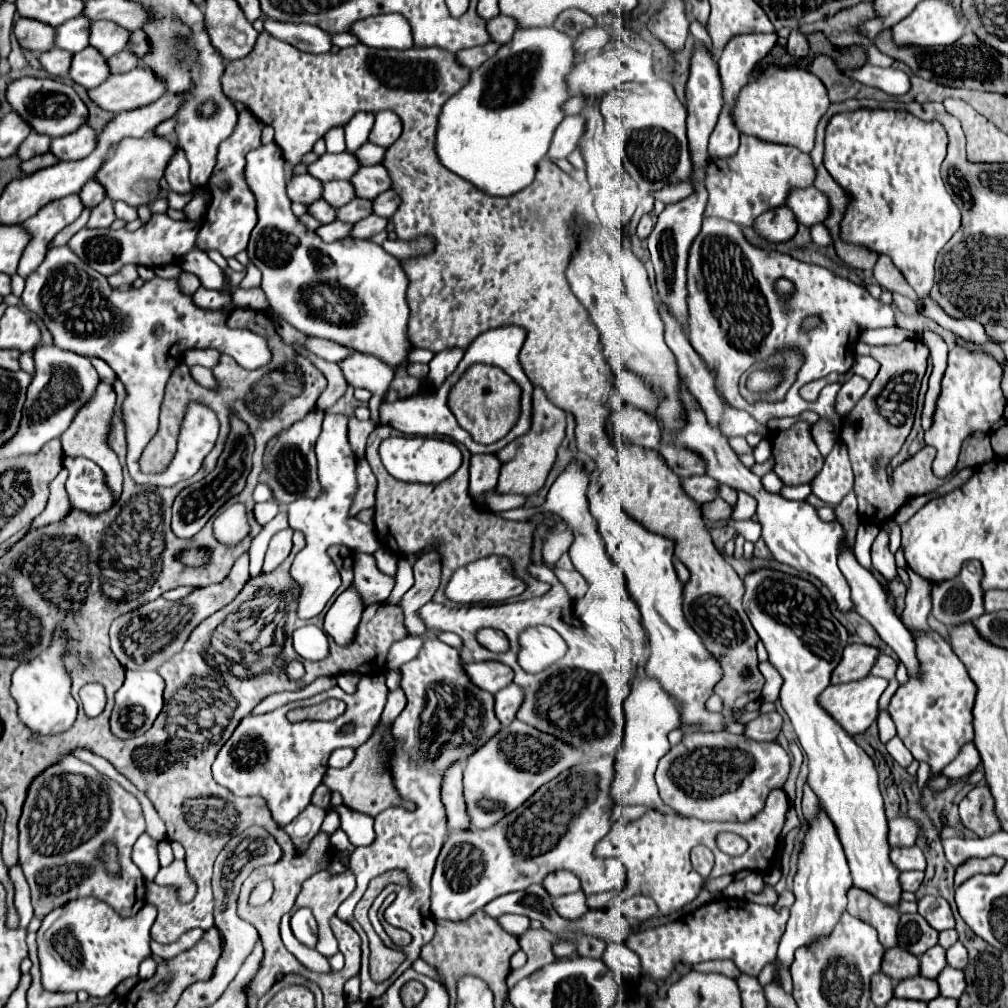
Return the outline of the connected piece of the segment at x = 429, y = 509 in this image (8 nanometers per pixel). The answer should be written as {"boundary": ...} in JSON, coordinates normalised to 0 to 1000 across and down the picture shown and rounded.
{"boundary":[[[376,422],[372,425],[364,437],[362,451],[364,458],[361,456],[353,458],[355,486],[349,496],[347,510],[357,508],[359,504],[369,504],[371,484],[375,477],[371,520],[373,520],[377,538],[397,552],[417,550],[423,546],[435,548],[438,552],[438,573],[437,573],[438,583],[442,583],[448,567],[454,562],[462,562],[470,556],[476,556],[488,550],[506,554],[508,562],[512,565],[518,565],[516,571],[520,571],[522,562],[526,560],[528,526],[531,522],[527,516],[520,518],[500,516],[488,508],[470,504],[470,496],[464,490],[466,448],[460,442],[454,442],[460,456],[458,456],[458,462],[452,466],[452,470],[448,470],[448,474],[444,474],[442,478],[435,478],[433,481],[397,478],[384,468],[375,449],[377,439],[386,433],[384,425],[386,425],[384,422]]]}

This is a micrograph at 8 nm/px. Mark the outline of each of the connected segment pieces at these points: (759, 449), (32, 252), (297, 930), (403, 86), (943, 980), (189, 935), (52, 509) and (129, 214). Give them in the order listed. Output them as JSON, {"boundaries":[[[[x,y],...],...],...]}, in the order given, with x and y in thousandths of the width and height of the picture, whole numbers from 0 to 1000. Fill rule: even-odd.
{"boundaries":[[[[756,437],[752,442],[748,442],[748,446],[746,446],[746,452],[748,452],[748,456],[752,458],[752,460],[756,460],[756,458],[760,458],[766,450],[764,450],[764,437]]],[[[73,192],[67,196],[60,196],[56,200],[50,200],[48,204],[44,204],[44,208],[40,208],[40,212],[34,212],[32,216],[28,216],[28,220],[22,220],[24,228],[32,232],[32,240],[28,240],[18,262],[18,272],[22,276],[28,276],[28,272],[32,272],[40,264],[52,236],[62,226],[71,222],[81,208],[83,204],[77,192]]],[[[300,900],[294,903],[294,905],[290,907],[288,917],[290,917],[292,929],[294,929],[300,937],[304,937],[304,938],[308,938],[308,940],[313,938],[313,923],[315,923],[315,919],[313,919],[313,913],[312,913],[312,909],[310,909],[309,902]]],[[[258,32],[252,50],[238,60],[226,62],[220,73],[220,87],[228,99],[242,103],[256,119],[262,123],[270,123],[272,141],[278,145],[282,159],[286,163],[298,163],[298,157],[306,153],[323,129],[331,125],[341,125],[353,111],[377,111],[389,109],[397,115],[401,129],[396,138],[383,149],[379,165],[383,165],[389,177],[389,188],[397,196],[397,204],[393,212],[389,212],[387,220],[391,222],[391,230],[399,238],[409,238],[417,232],[427,232],[433,236],[433,248],[427,254],[401,258],[401,270],[407,278],[405,282],[405,304],[407,304],[407,337],[413,345],[423,345],[438,349],[442,345],[458,345],[462,347],[466,339],[484,329],[486,325],[496,323],[518,323],[522,327],[520,343],[514,351],[514,357],[530,383],[540,385],[544,397],[558,407],[565,407],[571,415],[571,438],[575,450],[589,456],[595,466],[595,480],[601,478],[613,480],[613,490],[617,502],[625,512],[629,512],[641,526],[667,534],[671,538],[669,552],[685,565],[685,575],[679,579],[677,589],[677,605],[683,619],[694,629],[698,641],[716,661],[716,673],[710,679],[708,688],[716,692],[718,702],[714,704],[718,712],[728,710],[738,704],[740,698],[754,694],[754,687],[758,681],[758,673],[752,665],[750,653],[750,637],[752,629],[746,623],[738,603],[738,579],[722,556],[710,546],[704,528],[698,522],[694,502],[679,490],[675,482],[675,474],[663,466],[657,452],[651,446],[639,446],[635,442],[611,442],[603,433],[603,411],[605,405],[599,403],[599,389],[605,383],[607,367],[597,351],[597,341],[593,335],[591,323],[585,319],[583,310],[567,292],[560,268],[563,264],[563,256],[567,254],[567,222],[575,222],[579,216],[573,214],[573,192],[569,179],[558,171],[550,161],[540,157],[534,163],[532,177],[528,185],[522,188],[504,194],[504,196],[488,196],[480,190],[472,188],[460,177],[440,169],[433,159],[431,151],[431,131],[433,119],[438,103],[452,93],[464,81],[466,69],[458,67],[448,52],[437,48],[405,48],[405,50],[375,50],[365,48],[361,44],[353,44],[347,48],[339,48],[335,52],[321,54],[306,54],[298,52],[284,42],[276,42],[266,32]]],[[[938,958],[931,970],[929,970],[931,978],[933,978],[933,988],[937,990],[952,990],[952,986],[956,984],[956,964],[954,962],[946,962],[942,958]]],[[[198,921],[190,922],[187,925],[183,925],[175,935],[171,937],[157,937],[157,935],[151,935],[151,942],[187,942],[190,940],[198,931],[200,931],[202,924]]],[[[62,466],[50,480],[50,494],[48,494],[48,500],[44,504],[44,508],[34,516],[32,524],[38,524],[42,520],[48,520],[48,518],[58,518],[62,516],[69,506],[67,506],[67,490],[65,490],[65,484],[63,484],[63,478],[67,474],[67,466]]],[[[115,200],[113,202],[113,212],[115,212],[115,216],[119,216],[123,220],[131,220],[131,218],[137,216],[135,206],[133,204],[127,204],[125,200]]]]}

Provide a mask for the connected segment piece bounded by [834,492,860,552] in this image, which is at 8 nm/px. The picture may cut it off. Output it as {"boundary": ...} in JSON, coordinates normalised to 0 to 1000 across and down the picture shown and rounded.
{"boundary":[[[843,488],[835,496],[835,500],[831,500],[827,504],[827,510],[829,510],[829,516],[837,522],[839,532],[841,532],[841,540],[843,540],[843,546],[847,548],[847,534],[849,534],[849,526],[853,522],[853,514],[849,510],[849,492],[847,492],[847,488]]]}

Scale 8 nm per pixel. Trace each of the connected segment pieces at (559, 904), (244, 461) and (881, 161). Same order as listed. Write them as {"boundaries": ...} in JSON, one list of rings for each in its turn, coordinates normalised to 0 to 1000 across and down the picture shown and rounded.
{"boundaries":[[[[577,885],[554,889],[554,891],[550,891],[550,901],[552,901],[552,905],[556,909],[560,909],[563,913],[571,913],[571,911],[575,911],[583,903],[581,889]]],[[[230,415],[230,427],[224,437],[224,444],[216,454],[214,464],[200,476],[188,480],[183,484],[171,502],[171,526],[177,534],[190,534],[192,530],[202,524],[202,520],[220,504],[230,492],[238,490],[244,480],[244,470],[250,462],[250,446],[252,446],[252,437],[250,431],[246,429],[246,423],[238,415]]],[[[853,107],[825,115],[817,137],[817,165],[843,194],[841,206],[833,220],[833,236],[841,242],[857,244],[865,250],[883,254],[899,280],[915,296],[923,292],[931,250],[952,226],[952,208],[938,190],[933,175],[938,145],[940,133],[933,121],[919,121],[897,109],[875,107]]]]}

